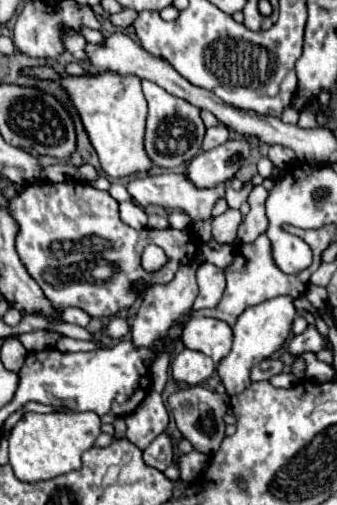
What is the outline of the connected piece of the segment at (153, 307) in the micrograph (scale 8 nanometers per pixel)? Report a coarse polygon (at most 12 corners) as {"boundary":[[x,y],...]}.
{"boundary":[[197,261],[167,285],[151,285],[131,325],[151,349],[191,311]]}

